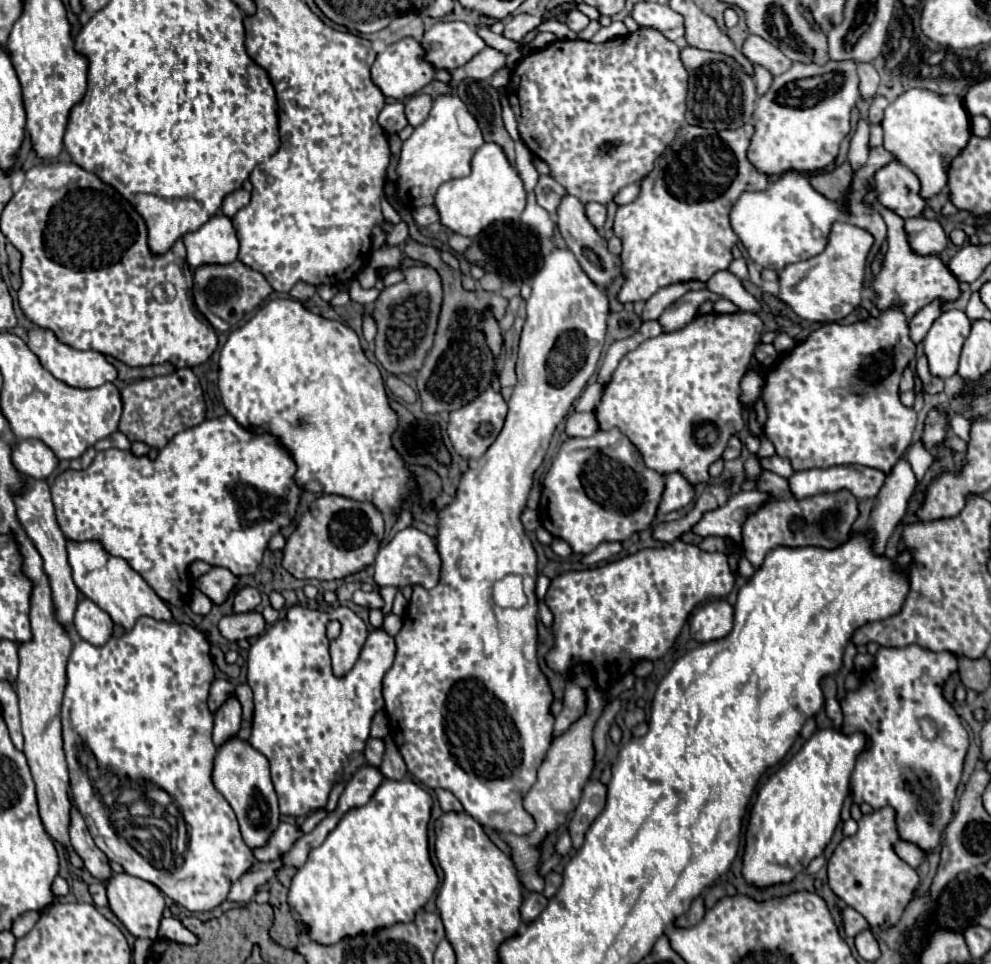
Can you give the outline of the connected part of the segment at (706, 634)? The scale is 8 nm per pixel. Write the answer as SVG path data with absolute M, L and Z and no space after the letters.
M713 599L701 605L689 619L691 637L699 643L723 639L733 627L733 607L725 599Z

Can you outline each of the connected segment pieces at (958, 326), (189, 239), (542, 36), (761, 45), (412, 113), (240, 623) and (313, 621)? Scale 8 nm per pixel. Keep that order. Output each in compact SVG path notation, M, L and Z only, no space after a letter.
M959 309L943 311L935 323L931 325L929 333L923 339L925 355L929 359L929 369L933 375L945 379L957 373L959 353L963 341L967 339L971 329L971 321Z
M227 215L211 217L203 227L183 237L187 247L187 263L191 269L207 263L227 265L237 259L239 239Z
M537 33L537 37L527 45L527 47L523 47L521 49L521 53L525 55L527 51L531 51L531 49L537 49L537 47L543 47L543 45L547 45L547 43L553 43L557 37L553 35L553 33Z
M749 35L741 47L743 55L753 63L765 67L773 77L785 73L791 67L791 61L771 43L757 35Z
M425 93L413 95L413 97L405 103L405 115L407 115L407 121L409 121L413 127L421 125L421 123L427 119L427 115L429 115L431 105L433 105L433 101L431 101L429 95L425 95Z
M257 611L249 613L235 613L227 615L219 623L219 631L225 639L229 641L239 641L239 639L251 639L259 637L265 631L265 619Z
M289 607L287 615L273 623L249 649L247 659L247 683L253 689L253 733L249 743L267 757L271 765L271 779L279 795L279 809L283 815L307 815L311 811L323 809L331 787L337 781L351 777L365 763L365 741L369 739L369 727L373 715L383 709L381 681L383 675L393 665L395 641L383 629L369 633L363 651L355 667L343 675L335 677L331 671L329 639L325 635L325 625L329 615L323 611L313 611L309 607Z

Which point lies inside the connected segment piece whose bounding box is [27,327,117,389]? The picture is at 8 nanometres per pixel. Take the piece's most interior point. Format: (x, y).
(83, 369)

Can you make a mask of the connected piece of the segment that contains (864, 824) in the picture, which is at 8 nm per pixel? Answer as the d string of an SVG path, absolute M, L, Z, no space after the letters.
M877 809L861 817L859 831L851 837L845 837L837 845L827 865L829 887L835 891L839 899L843 899L855 911L859 911L867 919L871 929L885 929L889 925L895 925L919 883L917 871L909 867L903 859L899 859L893 851L893 845L897 841L899 833L895 823L895 809Z

